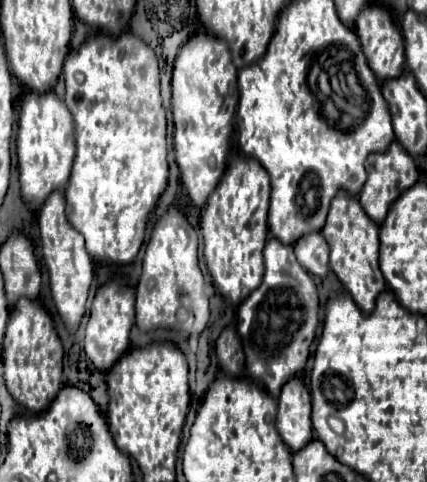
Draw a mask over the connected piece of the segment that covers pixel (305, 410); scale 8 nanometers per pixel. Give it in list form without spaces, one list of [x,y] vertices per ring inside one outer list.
[[[293,376],[281,388],[279,412],[277,412],[277,430],[283,442],[297,452],[313,438],[311,428],[311,396],[301,378]]]

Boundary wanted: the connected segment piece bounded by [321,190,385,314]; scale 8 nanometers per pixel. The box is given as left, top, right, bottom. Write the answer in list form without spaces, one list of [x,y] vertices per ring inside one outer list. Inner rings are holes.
[[[339,190],[331,202],[323,236],[331,248],[331,270],[343,282],[355,304],[369,314],[375,306],[375,298],[385,290],[383,274],[379,272],[379,226],[365,214],[359,198],[353,198],[345,190]]]

